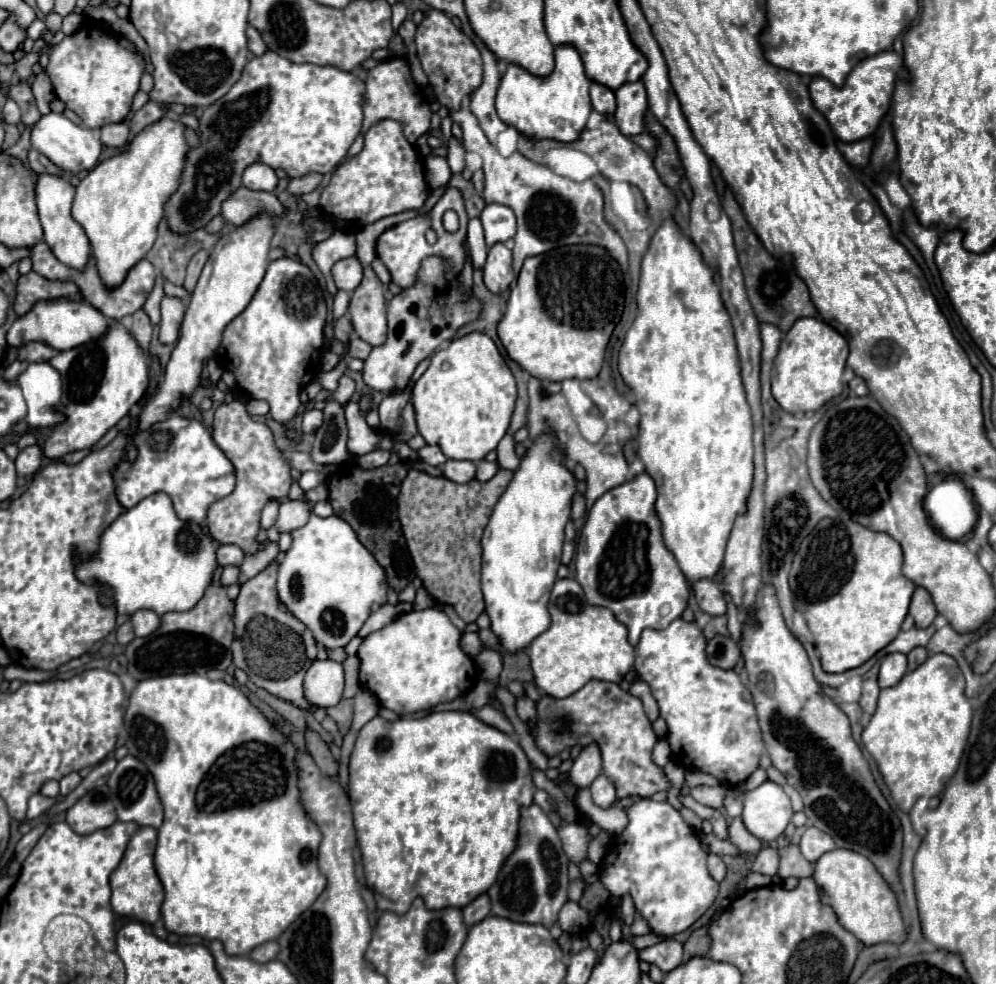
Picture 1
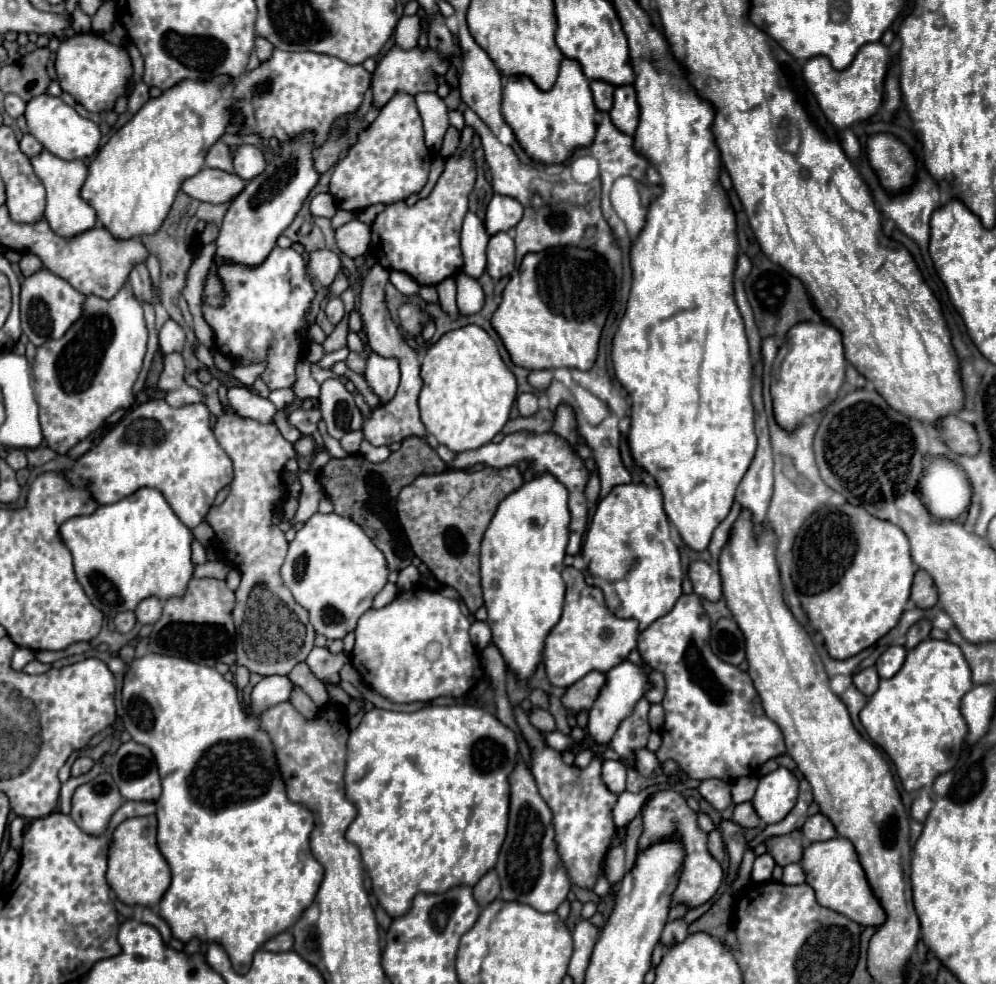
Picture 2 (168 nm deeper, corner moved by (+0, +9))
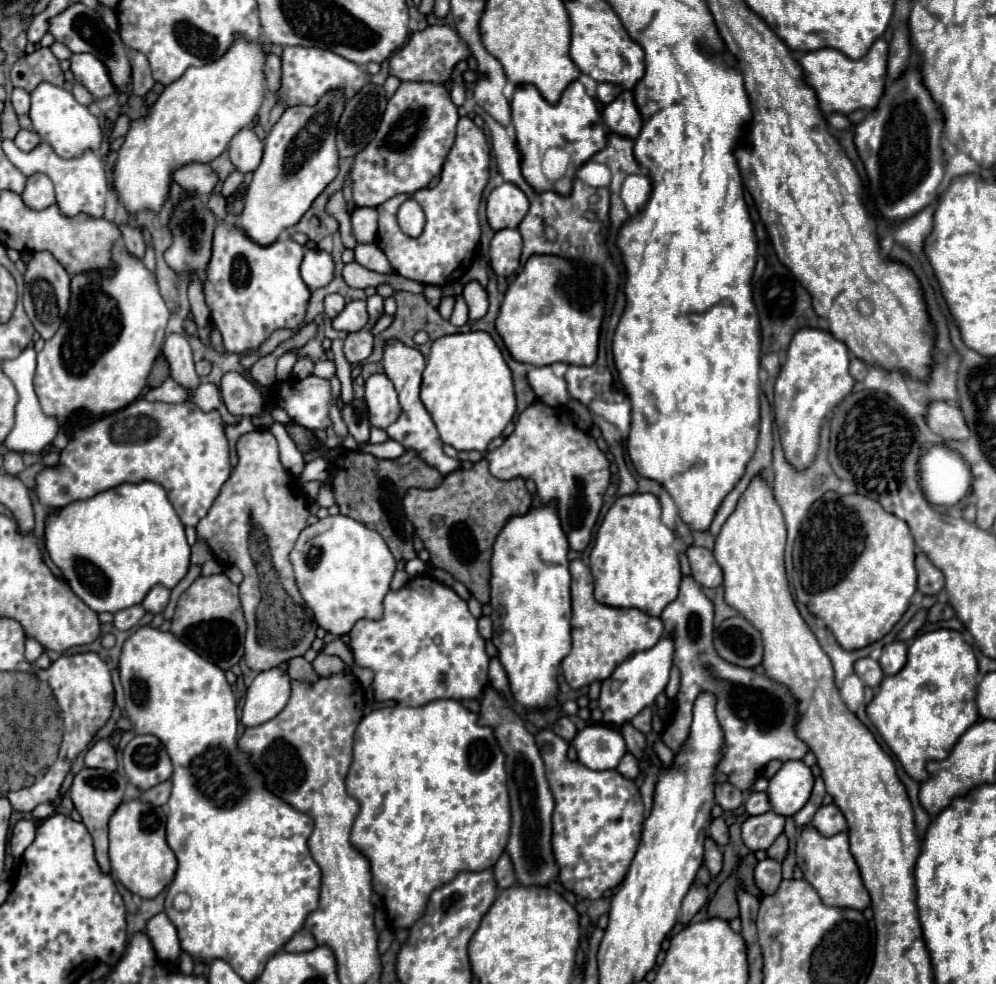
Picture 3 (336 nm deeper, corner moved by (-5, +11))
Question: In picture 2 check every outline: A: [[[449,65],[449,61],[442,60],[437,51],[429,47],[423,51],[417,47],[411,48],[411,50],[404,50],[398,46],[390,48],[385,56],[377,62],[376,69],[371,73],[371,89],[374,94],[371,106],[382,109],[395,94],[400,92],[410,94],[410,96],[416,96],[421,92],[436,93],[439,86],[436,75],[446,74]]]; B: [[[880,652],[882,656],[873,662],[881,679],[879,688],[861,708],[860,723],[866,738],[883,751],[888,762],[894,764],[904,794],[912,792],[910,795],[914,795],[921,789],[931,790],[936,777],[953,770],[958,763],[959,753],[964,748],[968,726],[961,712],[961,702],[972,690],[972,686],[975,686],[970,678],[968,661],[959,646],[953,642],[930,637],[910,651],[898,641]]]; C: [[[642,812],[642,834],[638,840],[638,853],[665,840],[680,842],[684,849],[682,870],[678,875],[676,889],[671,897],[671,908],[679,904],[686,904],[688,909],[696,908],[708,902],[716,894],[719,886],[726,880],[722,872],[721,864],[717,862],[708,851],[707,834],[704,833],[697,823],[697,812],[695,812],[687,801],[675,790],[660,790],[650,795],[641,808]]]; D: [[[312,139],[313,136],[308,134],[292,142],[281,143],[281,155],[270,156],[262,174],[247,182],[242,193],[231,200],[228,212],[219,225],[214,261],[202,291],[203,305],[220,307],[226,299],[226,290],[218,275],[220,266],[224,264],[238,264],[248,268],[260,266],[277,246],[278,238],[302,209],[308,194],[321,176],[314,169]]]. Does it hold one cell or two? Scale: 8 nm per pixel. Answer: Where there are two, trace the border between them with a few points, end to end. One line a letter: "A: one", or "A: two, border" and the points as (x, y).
A: one
B: two, border (907, 651), (899, 669), (890, 677), (881, 679)
C: one
D: one

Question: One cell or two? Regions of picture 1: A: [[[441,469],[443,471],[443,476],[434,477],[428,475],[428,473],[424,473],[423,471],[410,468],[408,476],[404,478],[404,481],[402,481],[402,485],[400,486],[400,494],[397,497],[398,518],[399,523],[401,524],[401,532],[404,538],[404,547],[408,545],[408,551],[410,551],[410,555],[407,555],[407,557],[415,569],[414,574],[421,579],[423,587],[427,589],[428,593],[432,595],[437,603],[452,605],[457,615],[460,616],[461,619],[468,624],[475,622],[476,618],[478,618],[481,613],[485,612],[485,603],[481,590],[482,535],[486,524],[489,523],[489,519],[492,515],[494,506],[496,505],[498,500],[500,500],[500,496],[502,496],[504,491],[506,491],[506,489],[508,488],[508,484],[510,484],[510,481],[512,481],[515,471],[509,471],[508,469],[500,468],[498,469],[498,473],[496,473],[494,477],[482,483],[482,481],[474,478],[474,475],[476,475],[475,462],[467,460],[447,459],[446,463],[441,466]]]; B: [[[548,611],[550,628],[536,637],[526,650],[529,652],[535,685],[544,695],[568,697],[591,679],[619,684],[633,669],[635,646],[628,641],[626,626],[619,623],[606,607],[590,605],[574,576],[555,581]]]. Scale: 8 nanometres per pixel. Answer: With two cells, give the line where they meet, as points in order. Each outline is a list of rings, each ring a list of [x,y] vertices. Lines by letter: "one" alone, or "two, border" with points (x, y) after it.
A: two, border (443, 476), (458, 483), (467, 482), (474, 478)
B: one

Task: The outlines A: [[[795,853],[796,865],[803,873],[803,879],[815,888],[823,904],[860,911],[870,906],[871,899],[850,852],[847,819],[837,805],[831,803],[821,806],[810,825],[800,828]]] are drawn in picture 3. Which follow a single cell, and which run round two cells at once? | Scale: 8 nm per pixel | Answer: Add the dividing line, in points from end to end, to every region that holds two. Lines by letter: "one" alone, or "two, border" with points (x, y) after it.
A: two, border (810, 825), (828, 836), (841, 831), (847, 831)

